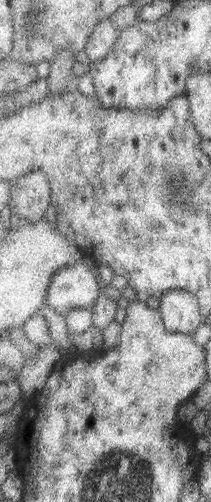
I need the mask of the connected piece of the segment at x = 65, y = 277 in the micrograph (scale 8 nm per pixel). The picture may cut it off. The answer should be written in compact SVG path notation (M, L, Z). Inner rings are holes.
M83 261L61 268L47 288L46 304L63 315L73 309L92 309L100 297L101 281Z

